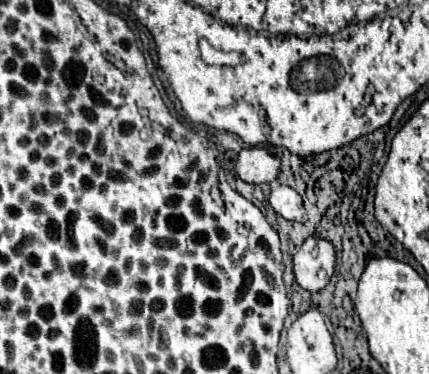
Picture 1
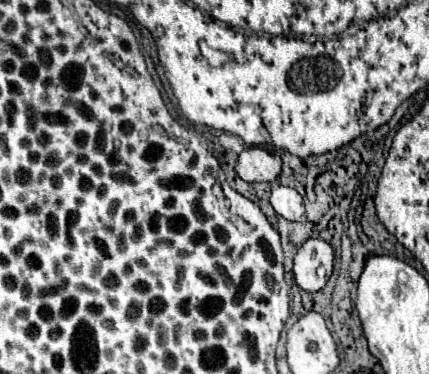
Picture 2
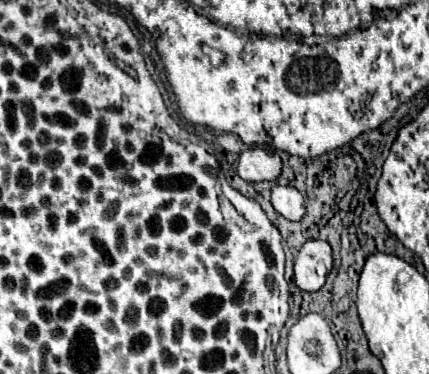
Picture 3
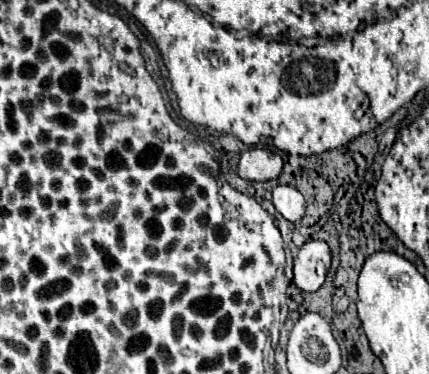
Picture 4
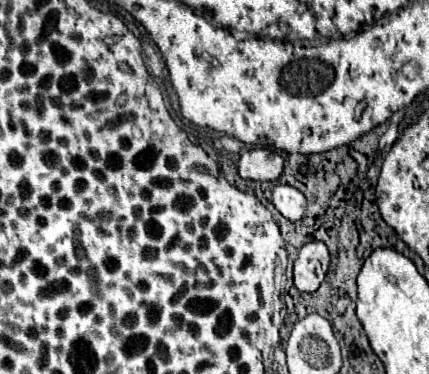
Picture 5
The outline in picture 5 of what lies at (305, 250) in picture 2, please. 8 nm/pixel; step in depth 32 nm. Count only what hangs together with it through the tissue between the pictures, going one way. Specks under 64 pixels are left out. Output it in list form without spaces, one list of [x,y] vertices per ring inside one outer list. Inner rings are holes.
[[[308,242],[300,248],[294,262],[294,286],[300,292],[316,292],[330,264],[330,254],[324,242]]]

